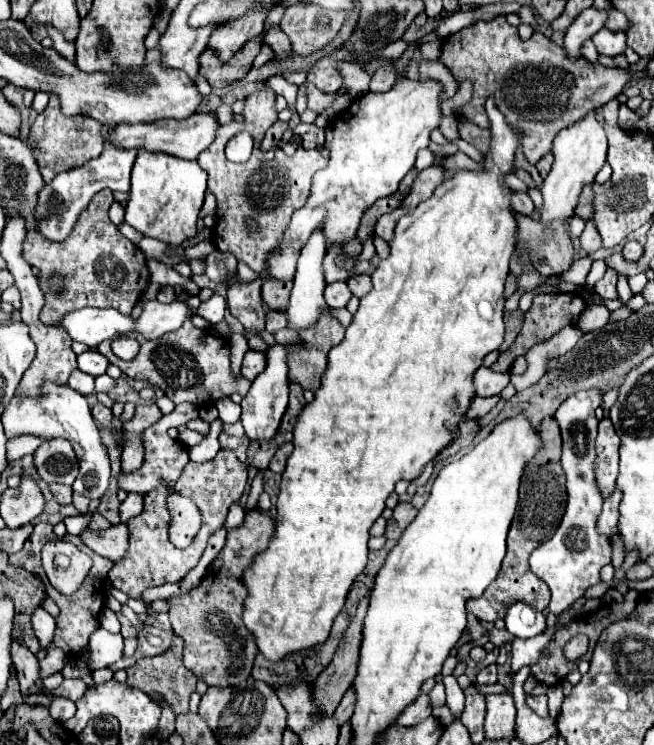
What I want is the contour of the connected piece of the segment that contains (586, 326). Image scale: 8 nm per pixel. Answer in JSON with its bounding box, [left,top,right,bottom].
[576,303,610,333]

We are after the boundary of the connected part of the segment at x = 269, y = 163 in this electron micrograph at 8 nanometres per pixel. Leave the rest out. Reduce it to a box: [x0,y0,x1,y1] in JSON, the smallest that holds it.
[198,87,328,273]

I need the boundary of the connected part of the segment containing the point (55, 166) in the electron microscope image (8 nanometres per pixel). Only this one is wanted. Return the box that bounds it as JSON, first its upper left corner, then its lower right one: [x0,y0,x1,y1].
[30,93,104,181]

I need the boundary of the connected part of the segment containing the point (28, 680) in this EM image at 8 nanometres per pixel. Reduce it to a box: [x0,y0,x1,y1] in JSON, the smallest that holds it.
[12,643,42,699]

